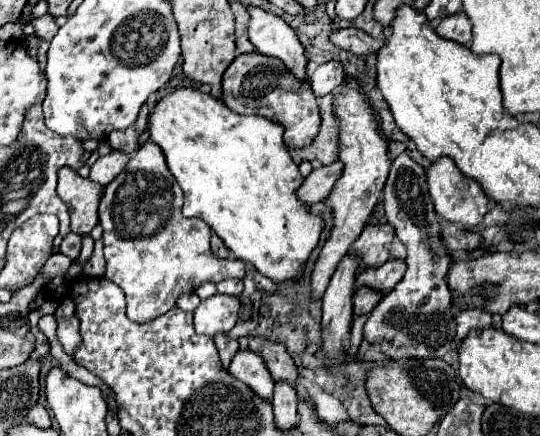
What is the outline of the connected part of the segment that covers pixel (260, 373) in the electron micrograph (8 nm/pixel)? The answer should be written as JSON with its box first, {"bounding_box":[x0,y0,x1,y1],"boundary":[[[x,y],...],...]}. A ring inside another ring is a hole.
{"bounding_box":[228,349,274,403],"boundary":[[[248,349],[238,351],[228,367],[228,373],[232,373],[232,377],[236,377],[238,381],[244,381],[260,399],[268,403],[272,401],[274,379],[258,353],[252,353]]]}

